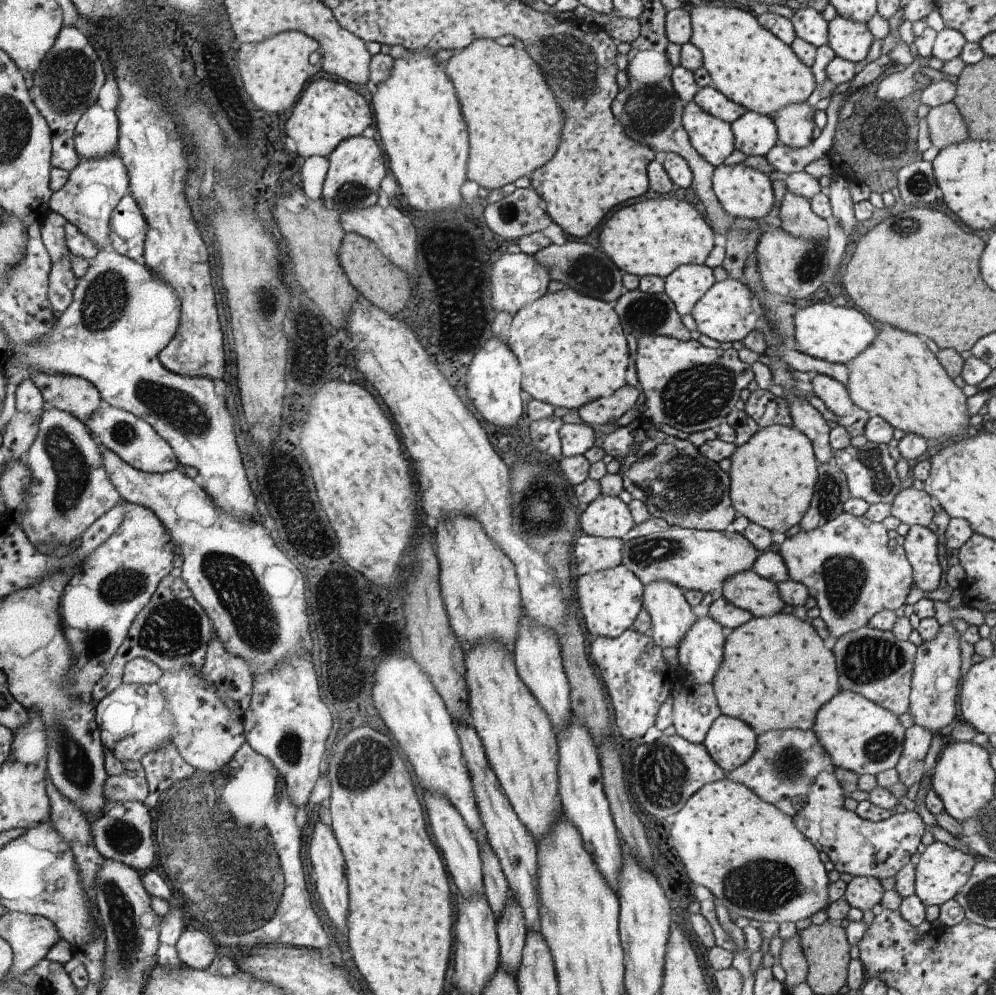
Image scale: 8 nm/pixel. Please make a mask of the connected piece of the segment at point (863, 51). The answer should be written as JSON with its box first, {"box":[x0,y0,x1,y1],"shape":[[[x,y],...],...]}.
{"box":[827,15,875,63],"shape":[[[836,15],[829,22],[827,44],[839,56],[856,63],[864,60],[875,36],[866,23]]]}

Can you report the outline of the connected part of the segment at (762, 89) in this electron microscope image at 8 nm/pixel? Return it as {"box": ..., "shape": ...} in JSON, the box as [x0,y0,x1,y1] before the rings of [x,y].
{"box":[689,5,815,116],"shape":[[[696,5],[690,13],[692,36],[689,40],[703,54],[703,67],[711,76],[712,86],[746,110],[766,116],[772,116],[783,106],[808,100],[815,89],[812,69],[804,64],[792,50],[791,45],[784,44],[767,28],[764,28],[757,17],[746,10],[733,5],[713,6]]]}

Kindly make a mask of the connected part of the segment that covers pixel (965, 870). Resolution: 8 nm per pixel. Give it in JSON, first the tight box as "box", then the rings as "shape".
{"box":[915,841,977,906],"shape":[[[934,841],[922,852],[915,866],[915,894],[925,906],[930,904],[940,906],[947,900],[954,899],[956,893],[968,882],[977,859],[974,854],[964,853],[946,843]]]}

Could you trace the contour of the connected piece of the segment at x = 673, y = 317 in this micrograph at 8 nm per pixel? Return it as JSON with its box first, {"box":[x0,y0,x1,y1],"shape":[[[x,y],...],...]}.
{"box":[614,288,690,341],"shape":[[[639,288],[633,291],[625,290],[623,295],[614,302],[616,314],[625,334],[632,334],[637,340],[642,335],[664,335],[674,337],[679,341],[690,340],[690,331],[675,309],[672,299],[664,293],[645,293]]]}

